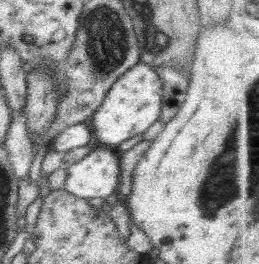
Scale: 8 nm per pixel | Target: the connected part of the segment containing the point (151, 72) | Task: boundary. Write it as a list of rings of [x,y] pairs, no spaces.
[[[140,62],[116,80],[88,122],[96,140],[114,149],[122,142],[144,134],[159,120],[163,98],[160,75],[161,73]]]

